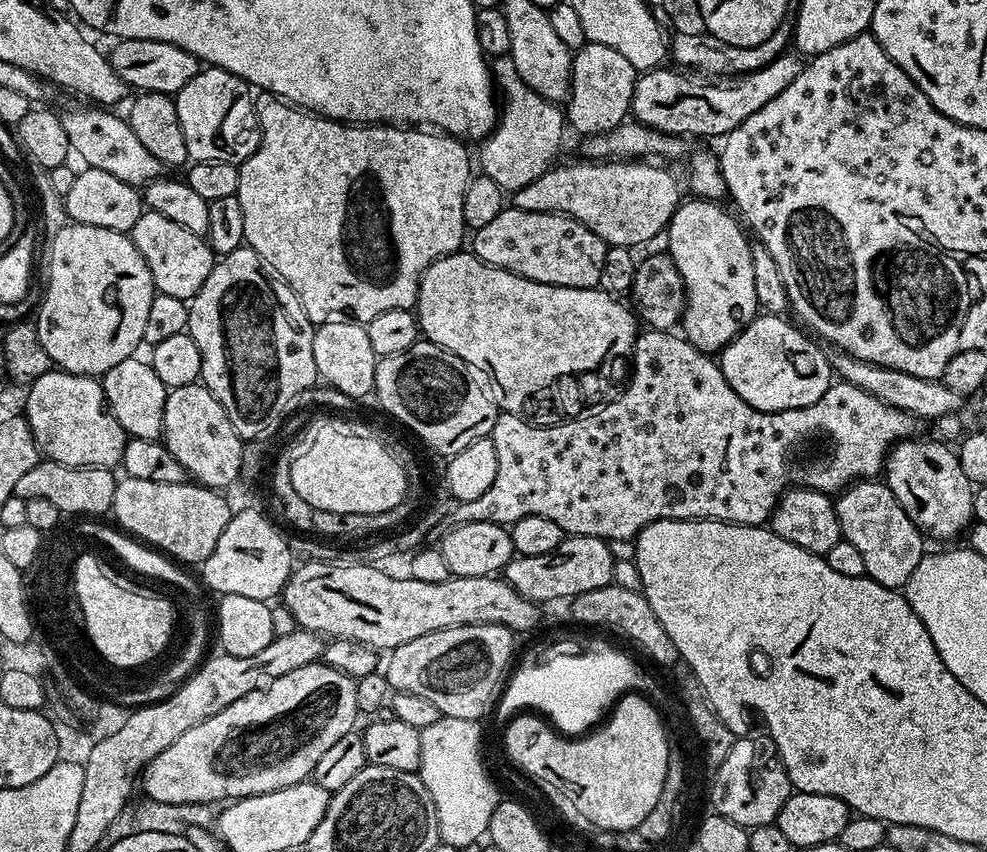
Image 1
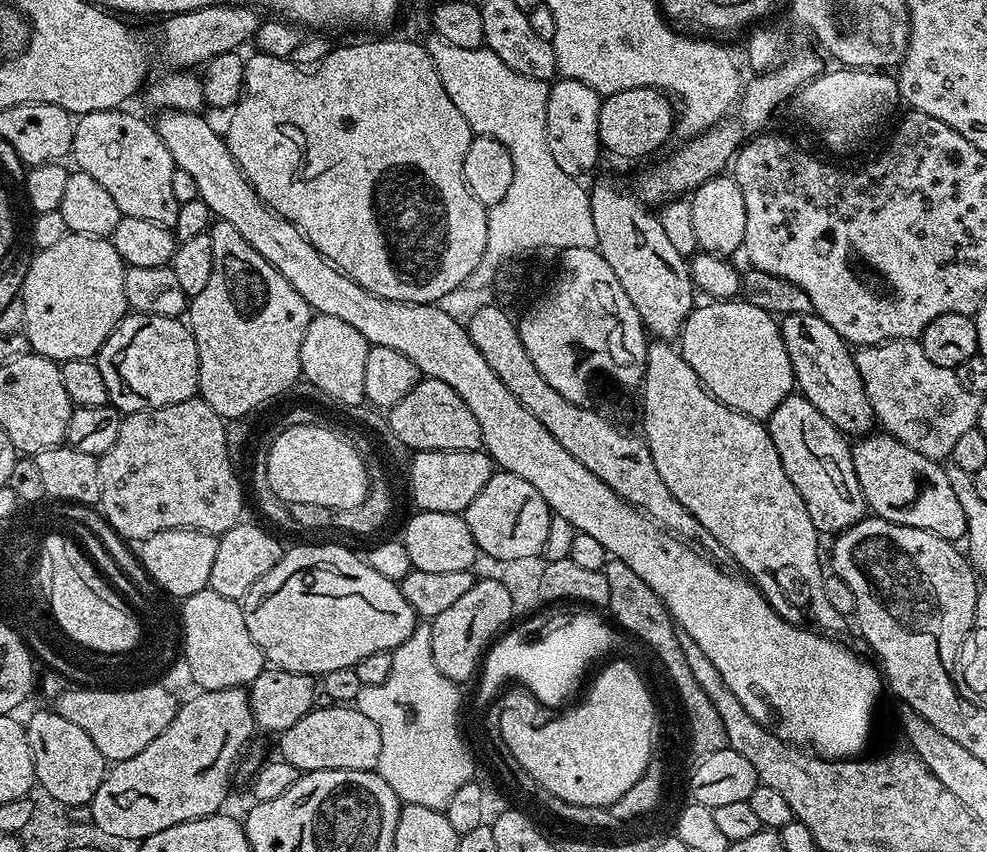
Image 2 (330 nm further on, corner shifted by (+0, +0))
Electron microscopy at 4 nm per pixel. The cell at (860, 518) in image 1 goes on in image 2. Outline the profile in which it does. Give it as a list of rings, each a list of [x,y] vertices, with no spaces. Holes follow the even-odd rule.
[[[799,394],[787,396],[778,410],[774,410],[774,414],[768,417],[766,427],[774,442],[774,450],[778,450],[778,458],[782,458],[782,470],[786,470],[786,478],[794,482],[794,490],[802,494],[802,502],[806,502],[806,510],[810,510],[810,522],[814,522],[817,532],[839,534],[865,519],[864,495],[858,486],[858,474],[854,474],[849,441],[806,397]]]

